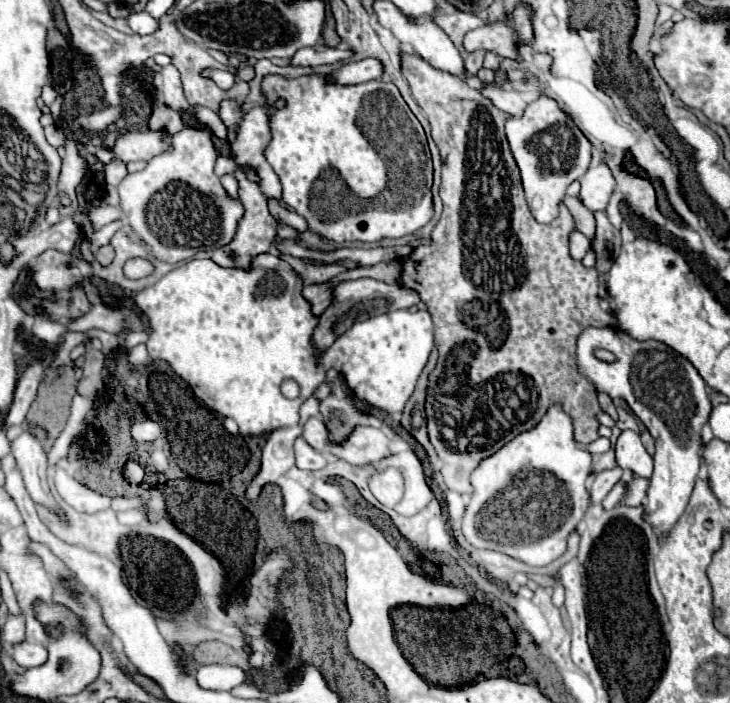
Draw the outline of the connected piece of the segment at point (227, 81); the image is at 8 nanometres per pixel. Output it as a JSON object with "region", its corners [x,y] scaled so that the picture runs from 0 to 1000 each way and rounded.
{"region":[[[290,98],[290,101],[279,101],[282,110],[288,110],[293,118],[305,128],[315,127],[323,117],[321,105],[307,98]]]}

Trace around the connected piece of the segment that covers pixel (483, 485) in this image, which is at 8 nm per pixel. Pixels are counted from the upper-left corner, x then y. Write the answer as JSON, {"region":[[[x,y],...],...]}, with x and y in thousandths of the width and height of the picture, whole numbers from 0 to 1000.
{"region":[[[759,573],[756,579],[751,579],[748,590],[734,607],[707,619],[685,642],[660,653],[647,670],[644,681],[649,690],[649,701],[636,730],[633,758],[638,770],[655,781],[688,784],[723,804],[748,807],[773,789],[778,761],[789,752],[792,741],[803,730],[803,721],[808,716],[803,684],[808,676],[811,647],[789,630],[784,593],[770,582],[767,573]]]}

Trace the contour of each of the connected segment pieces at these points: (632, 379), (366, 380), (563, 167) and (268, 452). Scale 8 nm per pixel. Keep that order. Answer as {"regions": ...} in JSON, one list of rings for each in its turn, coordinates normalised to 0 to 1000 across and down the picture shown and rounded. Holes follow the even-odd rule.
{"regions":[[[[805,465],[797,471],[792,479],[792,522],[819,556],[833,559],[838,568],[858,568],[863,582],[896,622],[896,676],[890,681],[882,721],[893,750],[901,761],[910,761],[929,741],[932,730],[937,730],[956,679],[962,653],[962,607],[970,602],[975,587],[964,539],[940,508],[915,491],[904,485],[871,485],[844,465]],[[816,496],[838,499],[844,514],[822,514],[814,505]]],[[[534,442],[526,448],[515,448],[515,451],[504,451],[499,457],[488,457],[474,474],[468,474],[455,494],[449,494],[441,502],[441,522],[449,525],[460,525],[463,531],[471,533],[471,542],[477,548],[477,553],[496,570],[507,573],[510,579],[518,579],[529,587],[551,587],[556,570],[562,568],[570,542],[586,514],[586,505],[592,499],[592,488],[595,488],[595,462],[592,462],[592,451],[584,442]]],[[[742,135],[726,147],[715,166],[701,166],[693,175],[693,195],[704,226],[712,238],[721,286],[729,306],[740,317],[753,317],[764,309],[764,289],[773,283],[775,266],[795,255],[808,235],[811,206],[803,192],[789,181],[786,169],[775,164],[756,138]],[[740,181],[740,189],[737,189]],[[784,186],[784,195],[781,195]]],[[[384,607],[367,619],[367,627],[359,639],[359,664],[340,693],[340,707],[351,710],[359,690],[378,687],[378,681],[403,661],[403,624],[414,616],[414,607]]]]}

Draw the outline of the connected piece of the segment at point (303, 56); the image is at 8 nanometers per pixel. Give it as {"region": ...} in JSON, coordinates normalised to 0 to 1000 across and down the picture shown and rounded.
{"region":[[[430,64],[430,67],[416,67],[411,70],[403,81],[403,92],[425,92],[436,95],[444,90],[463,90],[463,87],[477,87],[485,78],[482,70],[474,67],[449,67],[449,64]]]}

